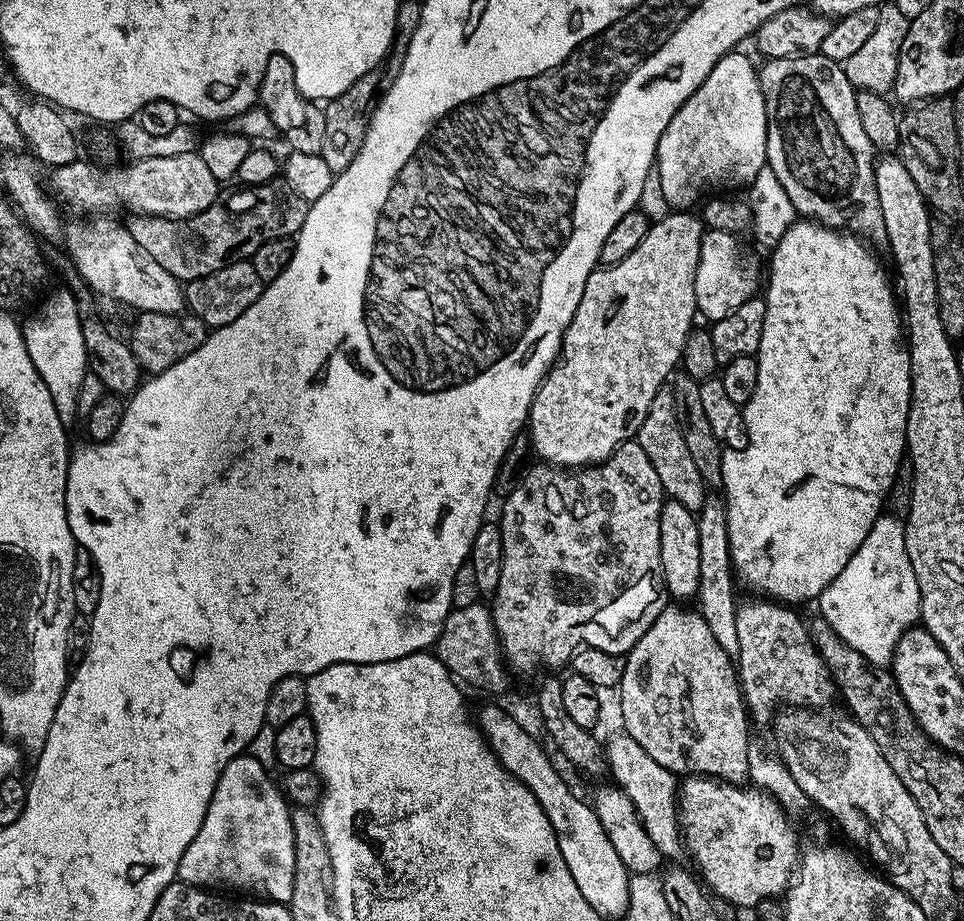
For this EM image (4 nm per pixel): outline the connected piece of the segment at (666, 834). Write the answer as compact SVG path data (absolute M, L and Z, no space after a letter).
M619 734L606 744L608 772L613 776L615 787L624 792L636 807L646 834L654 846L658 846L661 857L676 856L682 852L682 833L678 823L678 780L673 772L654 762L633 738Z

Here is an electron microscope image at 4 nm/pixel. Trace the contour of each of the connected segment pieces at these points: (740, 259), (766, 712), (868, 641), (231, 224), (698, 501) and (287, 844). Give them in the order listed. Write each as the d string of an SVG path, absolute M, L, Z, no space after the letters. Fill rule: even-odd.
M708 228L702 238L702 250L698 256L698 270L694 278L696 309L702 310L710 321L734 314L742 302L757 295L762 288L762 264L752 252L740 245L741 237L721 229ZM760 288L760 289L759 289Z
M768 598L752 599L756 600L741 599L736 605L740 653L735 656L734 660L738 665L740 691L743 692L747 715L755 723L757 720L758 723L767 725L781 706L817 709L831 705L837 695L836 683L828 675L828 667L824 665L824 659L820 657L814 646L812 635L808 632L808 624L800 621L800 616L796 613L799 611Z
M882 514L871 525L870 534L846 562L842 574L818 598L818 612L846 646L858 650L871 664L888 666L902 634L920 620L920 591L906 554L904 520Z
M283 182L240 186L237 192L221 195L209 208L185 220L165 216L132 214L127 217L128 233L151 254L174 279L187 282L214 274L222 266L246 260L271 240L292 238L306 222L309 201L303 200Z
M665 386L654 394L654 402L650 402L650 410L646 410L646 418L638 433L638 443L646 450L646 458L650 458L650 466L658 474L658 482L662 482L665 497L682 502L686 510L699 513L704 504L706 485L702 474L694 467L690 459L690 450L686 450L686 438L682 438L682 430L678 426L678 413L674 410L674 394L671 387Z
M249 754L236 756L228 763L226 770L222 770L222 774L218 778L218 786L214 786L214 794L210 798L210 806L206 810L206 818L202 822L198 834L194 834L194 842L190 842L190 846L186 846L186 854L182 854L180 859L178 876L183 883L203 886L208 890L215 889L217 887L215 884L225 884L228 888L237 888L240 891L237 893L240 894L261 892L261 894L256 894L272 902L287 902L292 897L292 875L294 874L294 830L292 829L292 817L284 792L278 787L277 782L275 784L268 776L270 776L269 773Z

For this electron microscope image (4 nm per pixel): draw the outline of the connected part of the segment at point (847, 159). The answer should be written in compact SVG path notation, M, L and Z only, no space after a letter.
M819 54L765 59L763 63L759 65L758 71L762 98L766 102L766 114L769 117L766 134L767 165L774 170L797 213L815 223L825 224L827 228L850 232L873 245L883 245L884 223L876 189L874 149L865 130L862 130L855 102L857 89L845 78L843 67L837 61Z

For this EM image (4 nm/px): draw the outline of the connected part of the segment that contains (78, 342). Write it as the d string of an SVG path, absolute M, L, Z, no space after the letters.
M63 286L57 288L57 292L43 297L44 305L28 321L23 321L22 331L26 354L30 354L30 362L34 370L38 370L39 380L46 382L46 390L50 390L50 398L54 398L55 412L60 415L60 421L68 426L71 420L77 419L78 386L85 372L89 371L89 356L82 338L82 322L79 321L74 294Z

